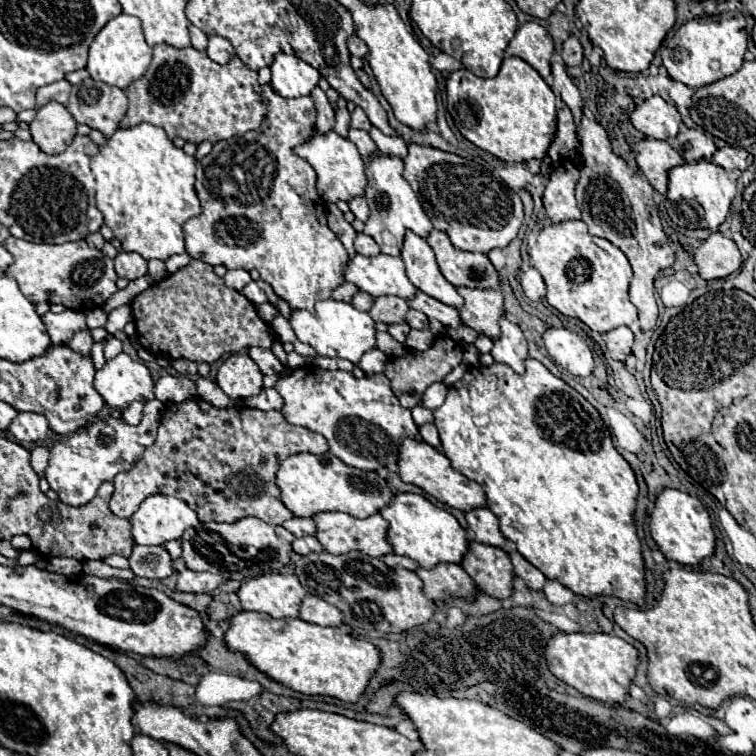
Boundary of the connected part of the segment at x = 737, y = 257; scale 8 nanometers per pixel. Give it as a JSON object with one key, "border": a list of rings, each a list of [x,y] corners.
{"border":[[[711,233],[695,251],[695,263],[703,279],[721,279],[741,267],[741,253],[733,239]]]}

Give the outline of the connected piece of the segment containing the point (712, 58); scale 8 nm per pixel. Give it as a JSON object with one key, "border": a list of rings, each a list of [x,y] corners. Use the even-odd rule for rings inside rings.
{"border":[[[743,15],[729,19],[691,19],[683,23],[675,35],[661,47],[663,65],[675,81],[681,81],[693,89],[715,83],[723,77],[733,75],[743,65],[743,55],[747,51],[748,33],[745,31]]]}

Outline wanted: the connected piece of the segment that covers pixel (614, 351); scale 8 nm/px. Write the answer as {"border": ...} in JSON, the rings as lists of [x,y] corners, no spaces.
{"border":[[[615,327],[613,331],[603,335],[607,349],[615,361],[625,361],[633,347],[633,331],[629,327]]]}

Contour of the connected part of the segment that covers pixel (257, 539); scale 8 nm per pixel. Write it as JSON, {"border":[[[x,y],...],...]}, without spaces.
{"border":[[[245,517],[239,519],[235,523],[205,523],[195,527],[189,527],[183,537],[181,537],[181,559],[185,561],[187,569],[193,571],[211,571],[211,573],[219,573],[225,579],[251,579],[263,573],[271,573],[271,571],[281,571],[283,567],[287,567],[289,563],[289,555],[291,555],[291,543],[293,543],[293,535],[279,525],[269,525],[257,517]]]}

